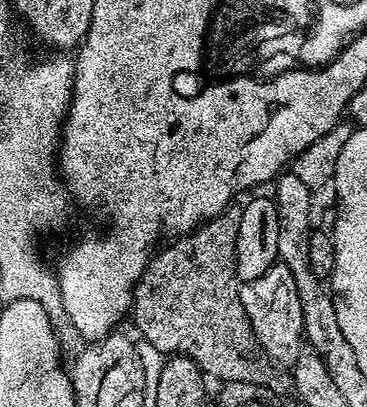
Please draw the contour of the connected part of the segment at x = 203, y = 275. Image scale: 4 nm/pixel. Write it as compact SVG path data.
M229 206L222 214L201 223L195 231L173 238L169 247L161 246L136 282L130 319L136 322L150 346L168 351L164 353L186 354L201 371L213 371L224 383L249 379L280 389L284 377L286 381L285 372L283 375L275 371L280 369L262 357L252 322L240 300L236 242L243 212L243 206Z

